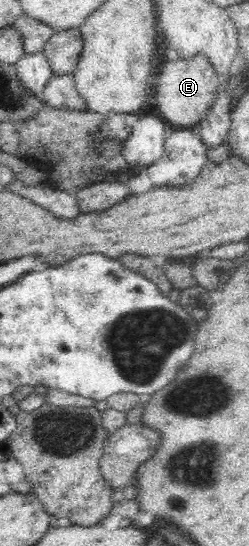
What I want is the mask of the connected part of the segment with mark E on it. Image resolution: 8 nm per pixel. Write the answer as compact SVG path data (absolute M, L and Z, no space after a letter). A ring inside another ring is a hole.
M194 53L194 56L186 57L184 60L174 61L167 57L156 72L153 89L158 108L157 115L165 123L178 128L194 127L201 122L219 91L220 76L210 60L202 53Z

